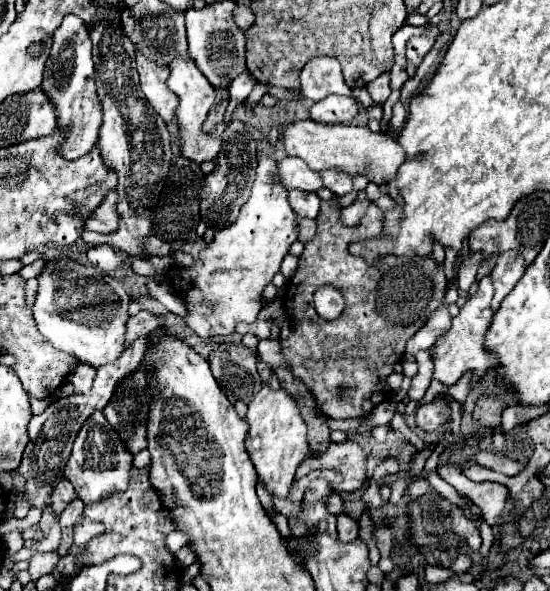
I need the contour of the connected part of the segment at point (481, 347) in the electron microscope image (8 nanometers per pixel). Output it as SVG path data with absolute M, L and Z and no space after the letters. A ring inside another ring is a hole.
M484 276L478 282L478 292L460 308L460 314L456 318L452 318L452 328L444 336L440 336L438 342L434 344L434 348L432 348L434 378L440 380L442 384L446 384L446 386L456 384L466 370L474 370L474 382L476 382L478 378L482 378L486 374L486 370L498 366L496 354L492 354L484 342L486 332L492 324L492 316L494 316L492 308L490 308L492 296L494 296L492 278Z

